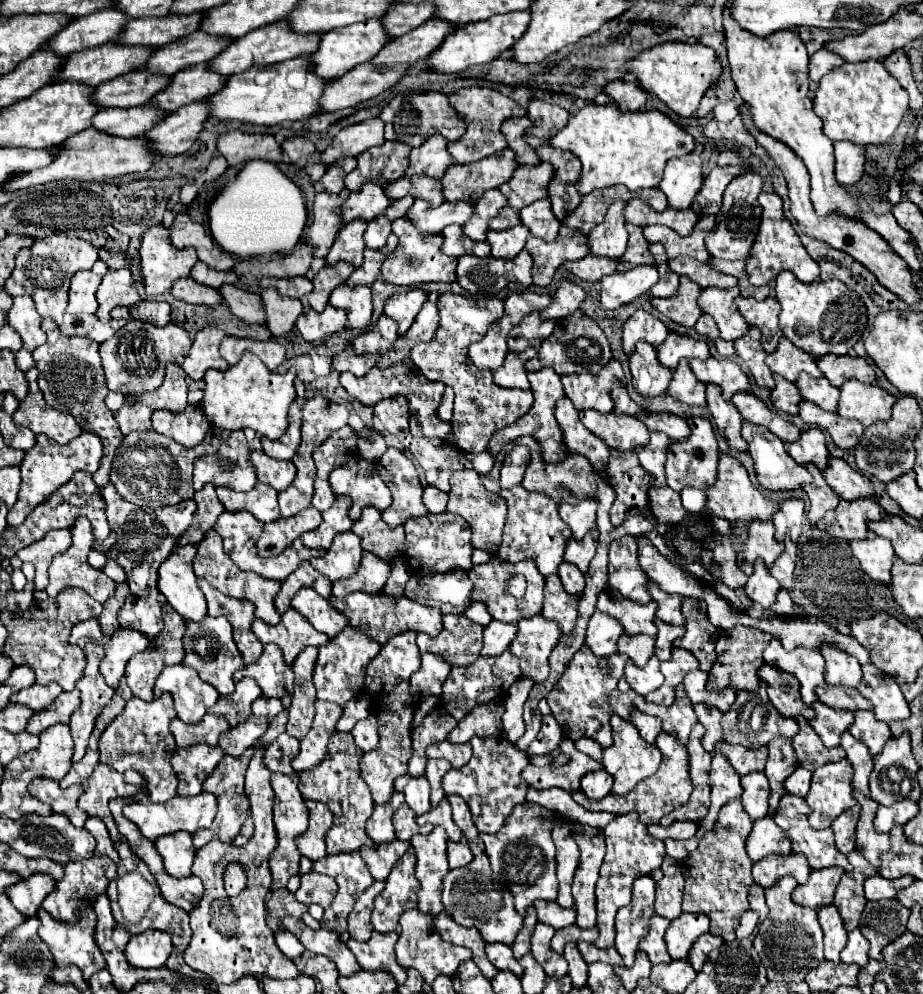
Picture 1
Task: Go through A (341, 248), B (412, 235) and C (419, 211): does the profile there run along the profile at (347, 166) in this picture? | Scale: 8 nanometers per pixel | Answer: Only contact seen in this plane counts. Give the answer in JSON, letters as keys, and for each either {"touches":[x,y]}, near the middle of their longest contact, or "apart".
{"A":"apart","B":"apart","C":"apart"}

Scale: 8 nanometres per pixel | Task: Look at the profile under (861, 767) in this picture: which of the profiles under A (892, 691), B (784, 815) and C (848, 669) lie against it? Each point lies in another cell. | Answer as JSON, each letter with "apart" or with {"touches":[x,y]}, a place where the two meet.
{"A":"apart","B":"apart","C":"apart"}

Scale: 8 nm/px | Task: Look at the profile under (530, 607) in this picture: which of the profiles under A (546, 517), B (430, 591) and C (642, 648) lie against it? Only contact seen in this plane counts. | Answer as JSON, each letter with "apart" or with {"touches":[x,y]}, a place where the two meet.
{"A":{"touches":[535,565]},"B":{"touches":[472,585]},"C":"apart"}

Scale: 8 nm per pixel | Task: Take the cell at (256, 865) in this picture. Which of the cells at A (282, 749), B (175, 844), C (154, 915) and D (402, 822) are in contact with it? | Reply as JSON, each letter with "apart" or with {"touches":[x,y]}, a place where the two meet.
{"A":{"touches":[264,763]},"B":{"touches":[193,862]},"C":{"touches":[191,932]},"D":"apart"}

